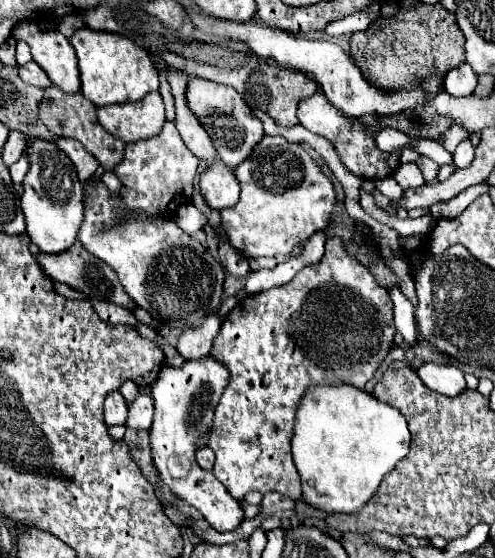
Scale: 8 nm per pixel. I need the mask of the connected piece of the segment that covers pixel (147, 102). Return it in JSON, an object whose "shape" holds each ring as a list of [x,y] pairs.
{"shape":[[[151,91],[135,103],[119,103],[97,107],[99,123],[111,133],[129,141],[153,137],[165,123],[165,105],[159,91]]]}

